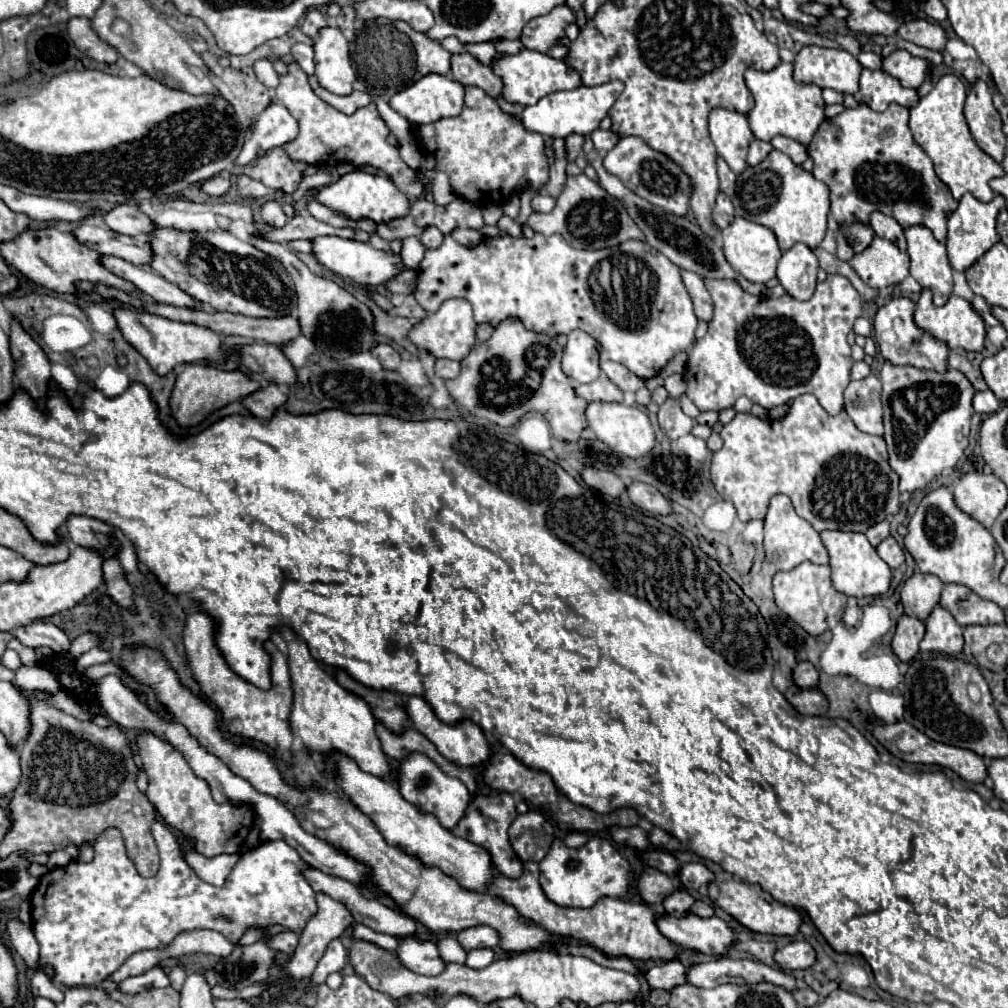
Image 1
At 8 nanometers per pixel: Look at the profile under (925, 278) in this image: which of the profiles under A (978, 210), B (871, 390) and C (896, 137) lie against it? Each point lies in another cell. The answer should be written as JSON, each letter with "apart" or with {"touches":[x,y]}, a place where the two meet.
{"A":{"touches":[948,262]},"B":"apart","C":{"touches":[929,230]}}

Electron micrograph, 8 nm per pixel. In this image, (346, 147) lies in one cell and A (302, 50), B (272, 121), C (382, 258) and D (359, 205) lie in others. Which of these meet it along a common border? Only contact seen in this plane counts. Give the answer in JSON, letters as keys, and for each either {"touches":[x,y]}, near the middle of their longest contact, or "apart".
{"A":{"touches":[300,67]},"B":{"touches":[291,116]},"C":"apart","D":{"touches":[396,186]}}

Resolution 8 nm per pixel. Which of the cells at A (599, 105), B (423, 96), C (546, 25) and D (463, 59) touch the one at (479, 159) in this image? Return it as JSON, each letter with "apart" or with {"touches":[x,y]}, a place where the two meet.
{"A":{"touches":[530,131]},"B":{"touches":[446,117]},"C":"apart","D":{"touches":[483,90]}}

